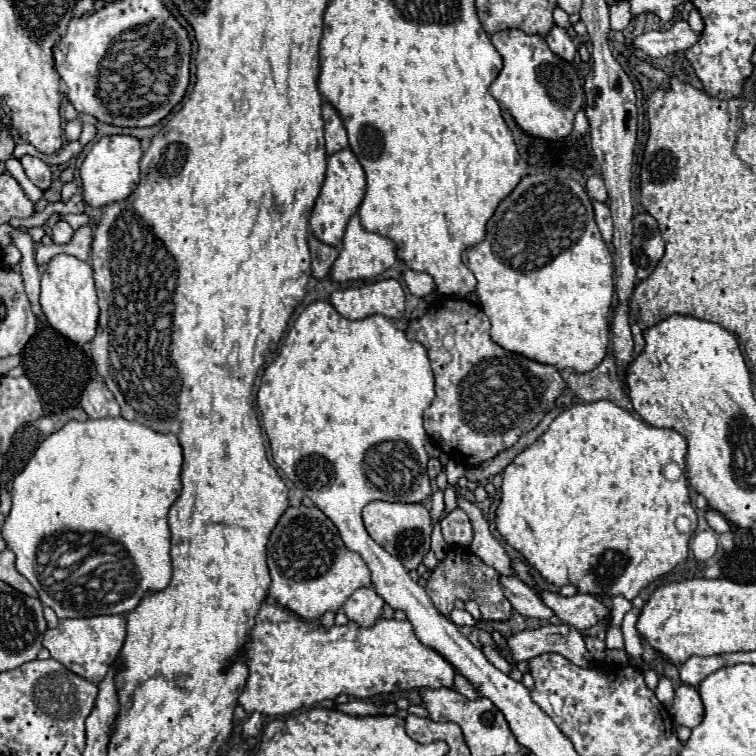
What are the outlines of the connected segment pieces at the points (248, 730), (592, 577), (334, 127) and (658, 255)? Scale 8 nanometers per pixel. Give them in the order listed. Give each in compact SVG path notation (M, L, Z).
M252 713L242 727L242 737L244 739L255 737L260 733L260 729L262 729L262 715L260 713Z
M594 401L594 403L576 403L570 409L562 411L548 427L548 431L532 443L528 449L524 449L502 473L502 501L496 509L496 529L498 533L516 549L520 551L526 561L540 571L540 575L556 585L576 585L580 593L594 593L594 595L624 595L626 599L634 599L642 587L658 579L660 575L666 575L672 571L678 563L682 563L688 557L688 543L692 533L680 533L676 529L676 519L680 515L686 515L692 523L696 523L696 513L690 503L688 483L685 476L686 439L674 431L674 429L658 429L642 419L634 417L632 413L616 407L610 401Z
M324 101L324 105L322 105L322 117L324 117L326 153L332 155L332 153L348 147L348 137L346 137L344 123L342 123L338 111L336 111L328 101Z
M640 213L634 217L634 239L632 239L632 261L636 277L646 279L664 255L664 239L652 215Z

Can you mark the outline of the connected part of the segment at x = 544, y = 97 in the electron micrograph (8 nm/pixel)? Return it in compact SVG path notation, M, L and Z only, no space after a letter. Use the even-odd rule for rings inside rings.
M518 29L494 33L492 43L502 55L504 67L490 85L490 95L510 111L526 133L560 145L572 131L574 113L584 105L584 91L576 67L554 55L542 37L526 35Z

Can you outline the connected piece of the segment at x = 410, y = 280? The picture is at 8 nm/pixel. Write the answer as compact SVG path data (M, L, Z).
M406 269L402 273L406 285L408 285L408 291L414 295L414 297L428 297L432 293L436 293L436 283L434 279L428 275L428 273L418 273L418 271L412 271L412 269Z

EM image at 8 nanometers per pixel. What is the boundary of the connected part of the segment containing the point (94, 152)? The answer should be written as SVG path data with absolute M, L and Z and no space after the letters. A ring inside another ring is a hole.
M132 135L102 137L98 143L94 143L94 147L90 149L80 167L84 201L92 207L104 207L108 203L126 199L140 181L140 159L142 159L142 147L136 137Z

